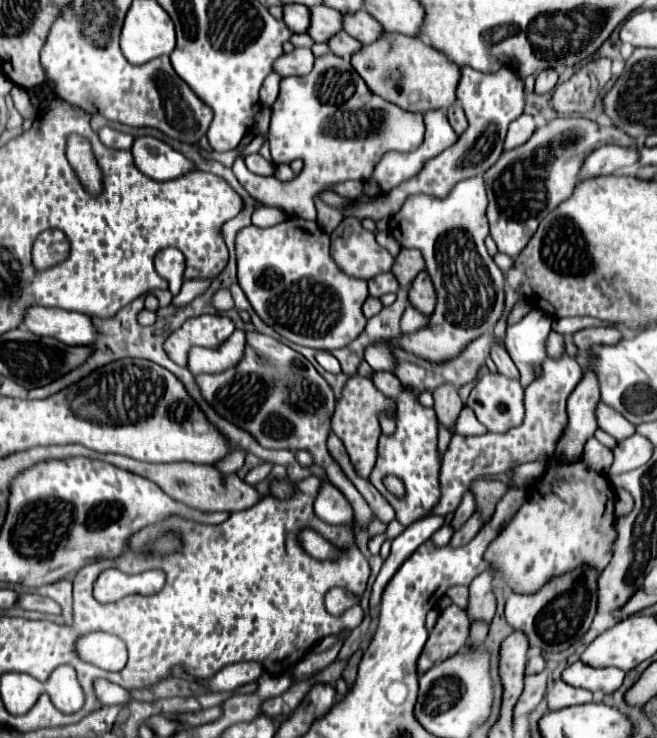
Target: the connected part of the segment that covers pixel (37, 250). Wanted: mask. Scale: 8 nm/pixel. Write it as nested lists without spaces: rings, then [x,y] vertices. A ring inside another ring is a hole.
[[[44,230],[38,236],[32,248],[32,262],[36,270],[46,270],[64,258],[68,258],[70,242],[62,230]]]

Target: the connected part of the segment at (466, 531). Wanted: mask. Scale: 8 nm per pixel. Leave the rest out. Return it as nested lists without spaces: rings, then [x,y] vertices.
[[[478,512],[472,514],[472,518],[470,518],[460,530],[454,532],[454,536],[452,536],[452,540],[450,540],[450,546],[452,546],[452,548],[460,548],[460,546],[468,544],[468,542],[474,538],[474,534],[480,530],[480,524],[482,524],[480,514],[478,514]]]

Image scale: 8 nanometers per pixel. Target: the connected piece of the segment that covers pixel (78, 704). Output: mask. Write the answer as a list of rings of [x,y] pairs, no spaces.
[[[68,664],[58,666],[50,674],[48,682],[44,682],[44,690],[56,708],[66,714],[78,712],[84,704],[84,692],[76,680],[76,670]]]

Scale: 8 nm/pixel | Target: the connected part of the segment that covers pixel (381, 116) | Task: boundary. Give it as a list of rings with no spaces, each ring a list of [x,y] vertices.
[[[326,52],[316,58],[310,74],[282,78],[280,96],[272,106],[272,160],[288,164],[294,158],[302,158],[304,170],[288,182],[253,174],[241,158],[234,162],[232,170],[256,202],[280,206],[288,216],[314,220],[314,194],[346,180],[368,180],[386,152],[412,152],[422,144],[422,138],[424,118],[420,112],[406,112],[372,94],[348,58]]]

